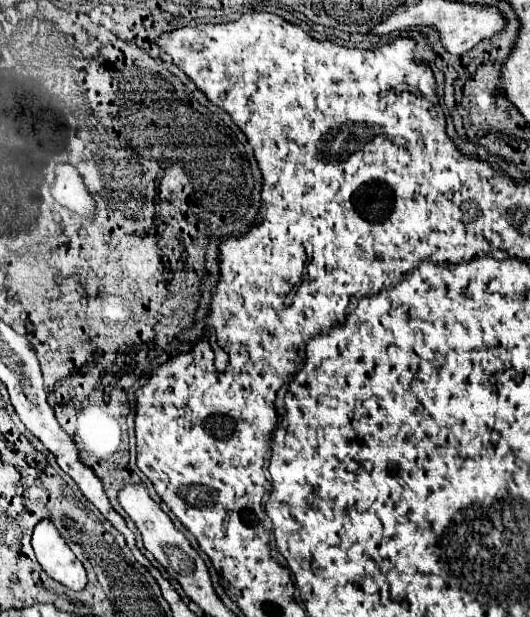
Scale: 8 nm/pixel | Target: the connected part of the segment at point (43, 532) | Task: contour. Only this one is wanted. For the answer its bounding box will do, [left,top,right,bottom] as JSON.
[33,520,87,590]

